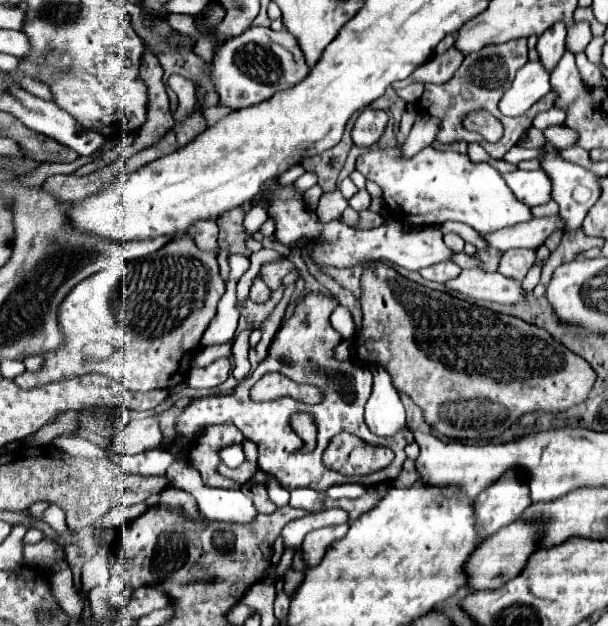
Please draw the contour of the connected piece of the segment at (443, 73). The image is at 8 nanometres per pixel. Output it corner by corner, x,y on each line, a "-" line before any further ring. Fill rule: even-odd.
451,47
443,55
435,55
431,61
417,67
417,71
413,71
405,81
395,83
393,87
399,89
399,87
407,87
409,83
447,83
459,69
461,61
463,55
455,47

